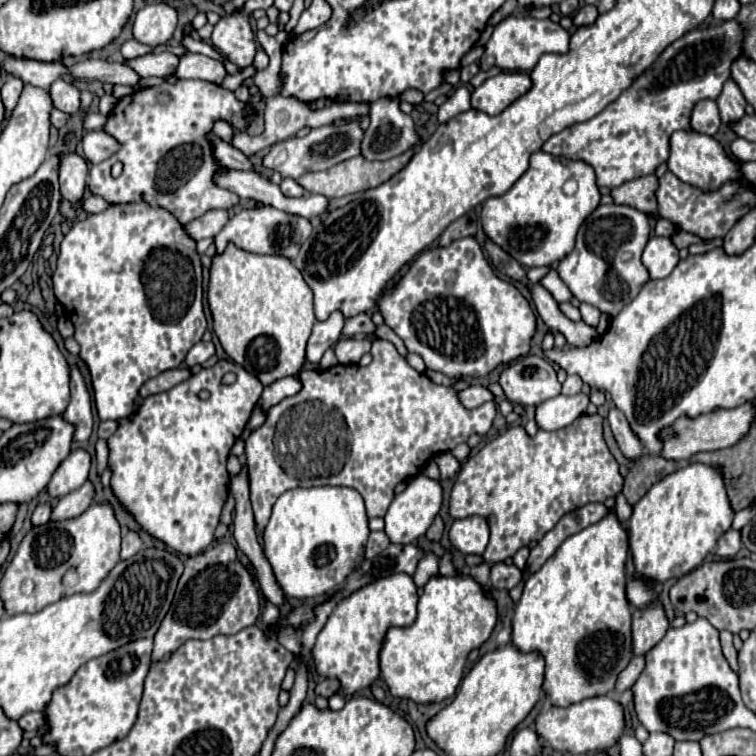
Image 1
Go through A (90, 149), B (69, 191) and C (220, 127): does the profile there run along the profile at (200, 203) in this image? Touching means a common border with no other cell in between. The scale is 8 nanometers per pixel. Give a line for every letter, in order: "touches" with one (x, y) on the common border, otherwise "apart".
A: touches (114, 153)
B: touches (87, 177)
C: touches (224, 120)

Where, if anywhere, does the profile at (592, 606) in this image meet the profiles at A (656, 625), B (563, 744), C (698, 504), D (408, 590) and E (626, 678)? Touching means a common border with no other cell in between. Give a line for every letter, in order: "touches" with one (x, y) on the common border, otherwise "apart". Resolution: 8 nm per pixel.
A: touches (631, 633)
B: touches (580, 701)
C: touches (628, 540)
D: apart
E: touches (621, 672)

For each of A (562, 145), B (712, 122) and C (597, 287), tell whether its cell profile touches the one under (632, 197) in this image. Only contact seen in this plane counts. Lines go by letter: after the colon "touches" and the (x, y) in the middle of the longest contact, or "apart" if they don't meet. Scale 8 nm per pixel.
A: touches (632, 179)
B: apart
C: touches (631, 206)

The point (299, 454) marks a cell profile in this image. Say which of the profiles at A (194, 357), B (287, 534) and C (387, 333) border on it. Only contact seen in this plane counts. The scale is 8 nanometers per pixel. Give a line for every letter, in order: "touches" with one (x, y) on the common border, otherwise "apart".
A: apart
B: touches (317, 486)
C: touches (392, 344)

